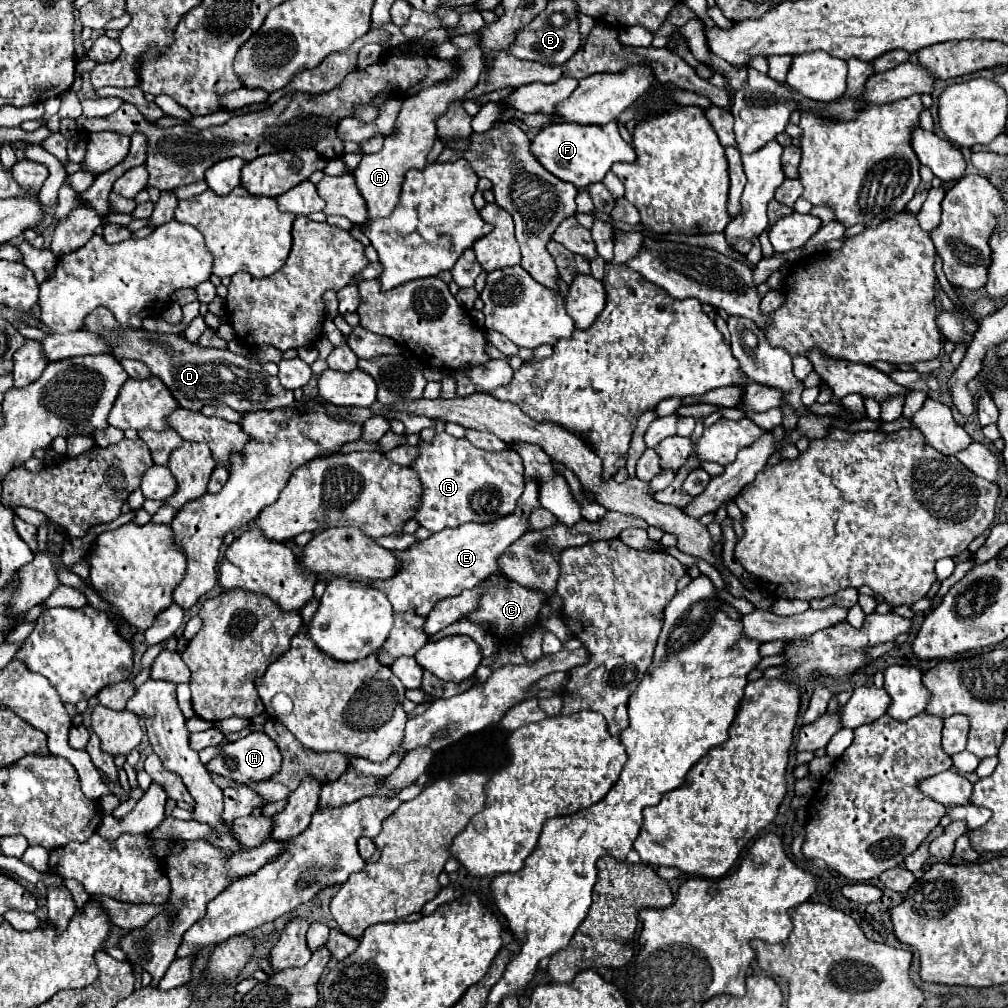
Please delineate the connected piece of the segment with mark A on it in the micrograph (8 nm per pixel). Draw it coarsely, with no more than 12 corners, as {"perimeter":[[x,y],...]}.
{"perimeter":[[478,47],[460,73],[404,99],[382,151],[354,169],[366,223],[388,217],[408,169],[426,167],[436,119],[484,69]]}

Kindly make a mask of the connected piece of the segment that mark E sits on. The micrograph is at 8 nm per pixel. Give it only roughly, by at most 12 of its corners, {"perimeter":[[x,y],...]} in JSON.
{"perimeter":[[538,481],[490,523],[444,529],[396,553],[374,587],[426,617],[492,573],[540,507]]}

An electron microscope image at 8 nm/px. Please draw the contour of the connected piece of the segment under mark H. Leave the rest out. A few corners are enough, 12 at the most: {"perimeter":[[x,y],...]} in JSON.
{"perimeter":[[266,733],[228,743],[206,767],[242,785],[268,781],[280,751]]}

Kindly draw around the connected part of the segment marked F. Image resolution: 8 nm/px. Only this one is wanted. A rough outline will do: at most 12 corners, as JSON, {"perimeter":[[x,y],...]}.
{"perimeter":[[550,123],[532,155],[584,189],[636,153],[606,125]]}

